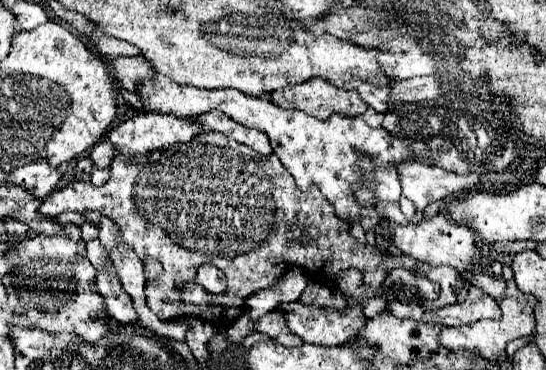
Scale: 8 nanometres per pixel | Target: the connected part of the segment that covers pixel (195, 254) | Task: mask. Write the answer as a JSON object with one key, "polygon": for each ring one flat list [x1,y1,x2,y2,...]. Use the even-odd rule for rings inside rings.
{"polygon":[[203,133,187,143,175,143,145,155,117,153,111,161,109,173,111,177,103,187,71,183,63,189,55,189,45,197,45,201,41,199,41,207,37,211,41,215,57,217,63,211,81,213,95,209,113,219,119,225,119,243,135,249,137,257,151,257,163,265,161,277,145,285,147,307,163,321,195,317,211,325,229,327,237,319,239,311,235,309,241,309,251,293,275,287,289,267,301,267,313,281,323,285,335,285,341,271,355,267,363,273,363,283,373,291,373,295,383,295,383,281,389,275,389,267,399,267,399,263,395,265,391,261,391,255,383,255,379,249,369,245,357,245,349,235,347,223,341,223,333,213,333,207,323,199,321,191,311,187,311,191,303,195,277,155,261,155,223,133],[201,263,213,263,225,271,229,285,223,295,205,295,205,289,199,289,195,275]]}

